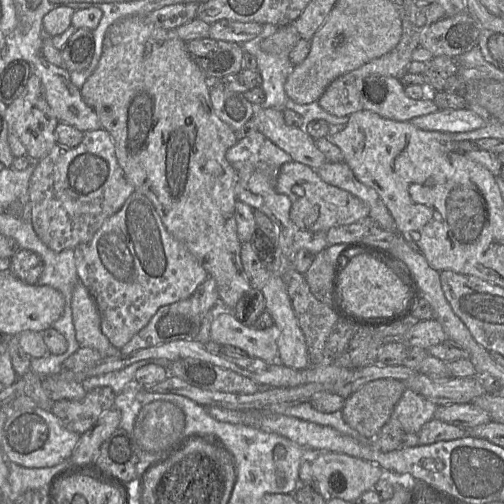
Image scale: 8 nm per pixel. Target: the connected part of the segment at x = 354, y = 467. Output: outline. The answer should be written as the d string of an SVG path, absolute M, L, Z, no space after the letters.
M317 452L309 461L313 478L318 483L318 492L325 498L326 502L331 498L355 502L381 479L381 467L379 465L346 454Z

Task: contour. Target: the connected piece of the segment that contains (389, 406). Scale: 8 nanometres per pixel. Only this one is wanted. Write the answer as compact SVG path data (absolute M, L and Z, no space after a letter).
M383 378L371 381L346 399L343 419L361 435L373 440L390 421L405 390L406 385L400 380Z

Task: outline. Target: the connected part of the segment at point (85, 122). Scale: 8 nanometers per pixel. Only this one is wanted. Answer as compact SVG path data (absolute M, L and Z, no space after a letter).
M43 56L36 58L31 67L32 73L40 78L44 97L59 122L82 132L101 128L97 114L85 103L64 67L50 63Z

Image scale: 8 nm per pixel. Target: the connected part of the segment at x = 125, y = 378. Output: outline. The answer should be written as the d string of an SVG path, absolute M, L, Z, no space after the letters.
M150 358L135 362L128 367L109 372L106 374L93 376L82 381L82 386L86 391L90 391L96 387L110 387L116 395L119 394L133 379L135 379L136 371L146 364L157 364L168 369L170 361L162 358Z

